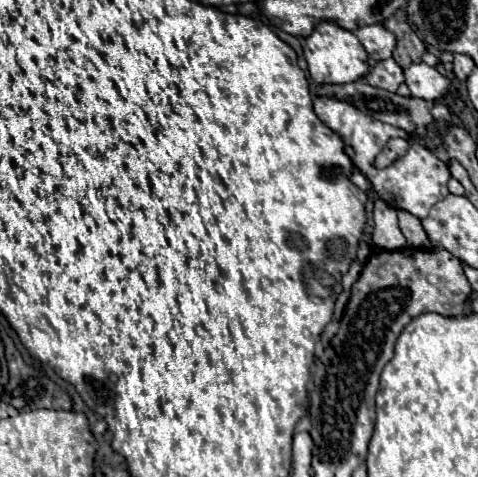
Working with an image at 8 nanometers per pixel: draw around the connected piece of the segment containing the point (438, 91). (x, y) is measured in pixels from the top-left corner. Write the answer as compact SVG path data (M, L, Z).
M423 62L411 64L405 70L407 76L407 86L411 90L413 98L423 98L423 100L441 100L447 96L451 88L451 80L443 76L437 68L431 68Z

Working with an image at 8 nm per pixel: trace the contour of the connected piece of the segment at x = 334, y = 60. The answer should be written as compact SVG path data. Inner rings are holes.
M319 22L315 26L313 34L309 38L305 38L303 54L307 58L311 78L317 84L323 84L323 82L327 82L327 84L355 82L369 72L369 62L367 62L369 56L367 56L365 48L361 46L361 42L357 40L357 36L349 30L343 30L341 26L337 26L333 22Z

